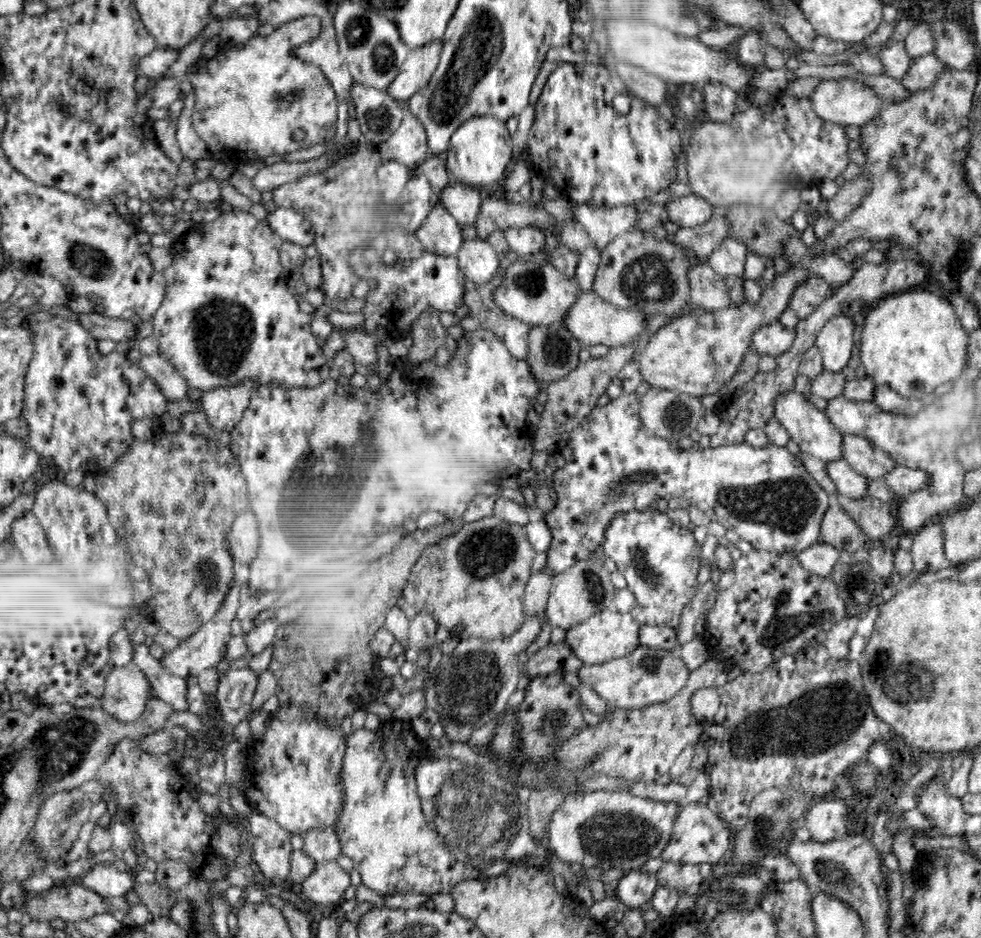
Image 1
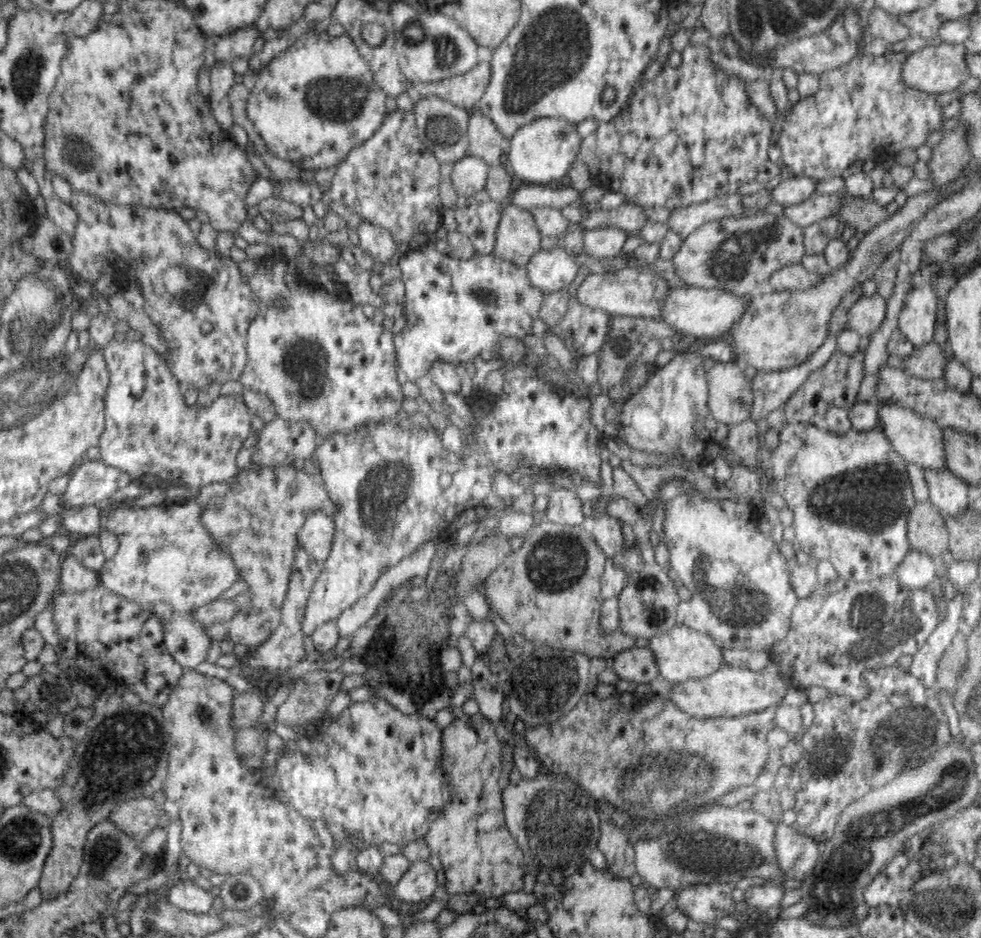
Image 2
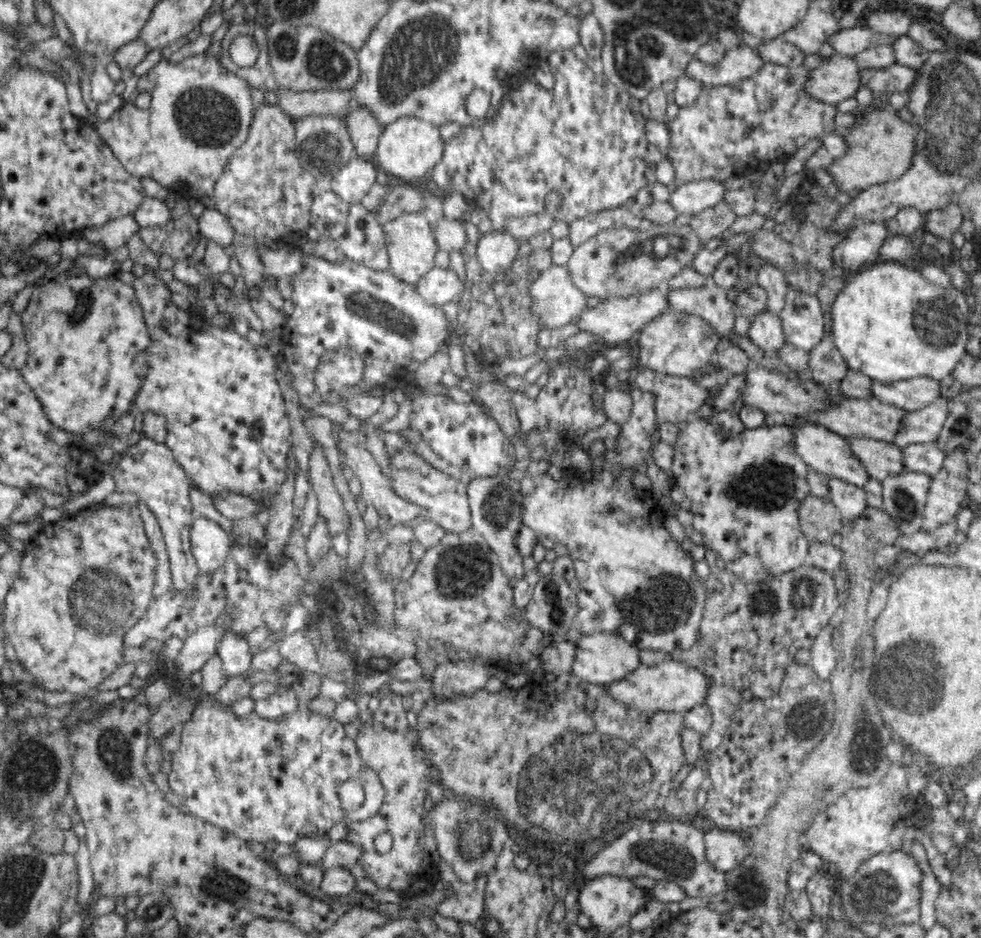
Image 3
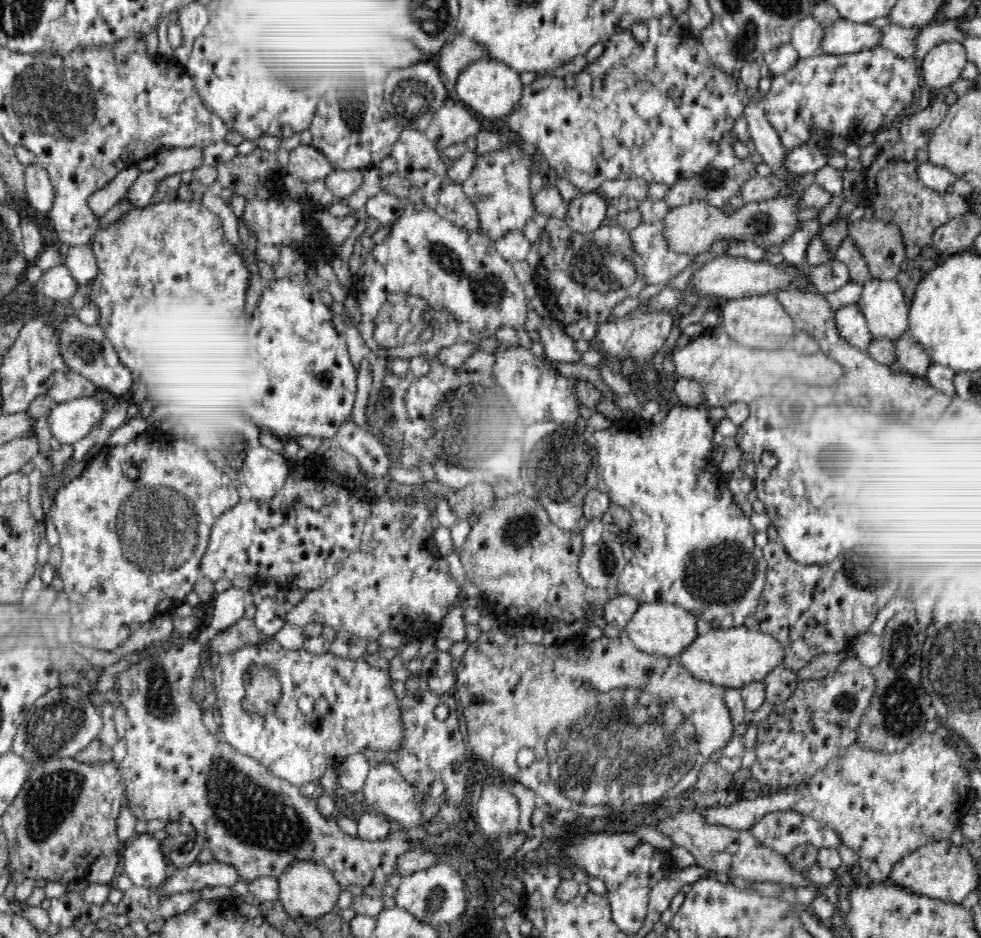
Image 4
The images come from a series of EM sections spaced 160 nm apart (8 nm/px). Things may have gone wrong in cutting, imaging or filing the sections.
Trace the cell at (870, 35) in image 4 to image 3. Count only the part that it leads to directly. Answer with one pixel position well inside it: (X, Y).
(742, 63)

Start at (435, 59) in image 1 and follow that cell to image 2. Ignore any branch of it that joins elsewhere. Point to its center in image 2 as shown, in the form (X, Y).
(465, 90)

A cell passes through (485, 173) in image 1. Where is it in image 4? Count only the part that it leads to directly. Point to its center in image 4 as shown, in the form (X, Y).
(490, 89)

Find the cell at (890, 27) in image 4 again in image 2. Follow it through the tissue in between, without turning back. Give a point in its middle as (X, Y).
(882, 25)

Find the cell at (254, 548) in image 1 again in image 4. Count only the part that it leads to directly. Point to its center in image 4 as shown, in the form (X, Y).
(264, 472)

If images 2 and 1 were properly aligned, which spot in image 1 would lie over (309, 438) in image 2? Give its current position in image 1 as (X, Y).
(231, 422)

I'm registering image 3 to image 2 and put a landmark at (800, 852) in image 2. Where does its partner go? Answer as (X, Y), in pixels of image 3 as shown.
(711, 846)

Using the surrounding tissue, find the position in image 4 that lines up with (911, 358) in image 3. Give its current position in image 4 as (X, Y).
(979, 348)

